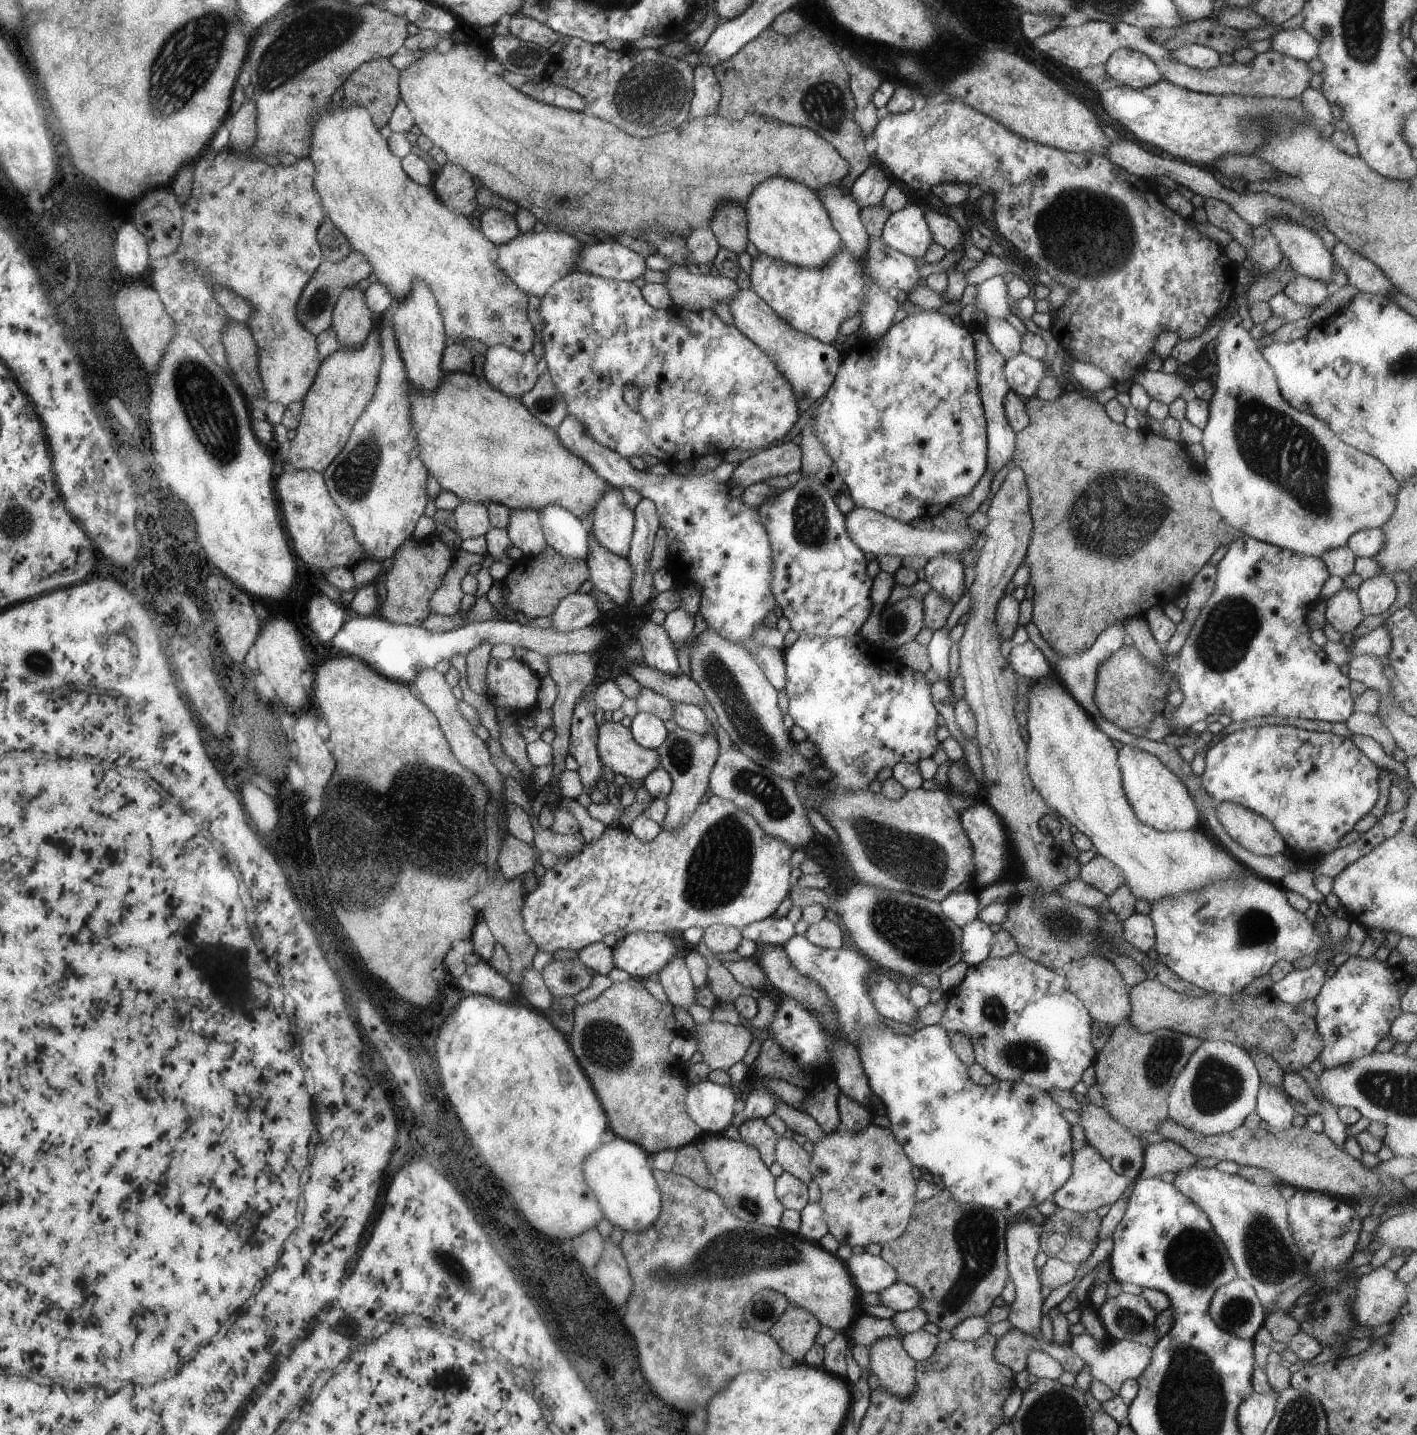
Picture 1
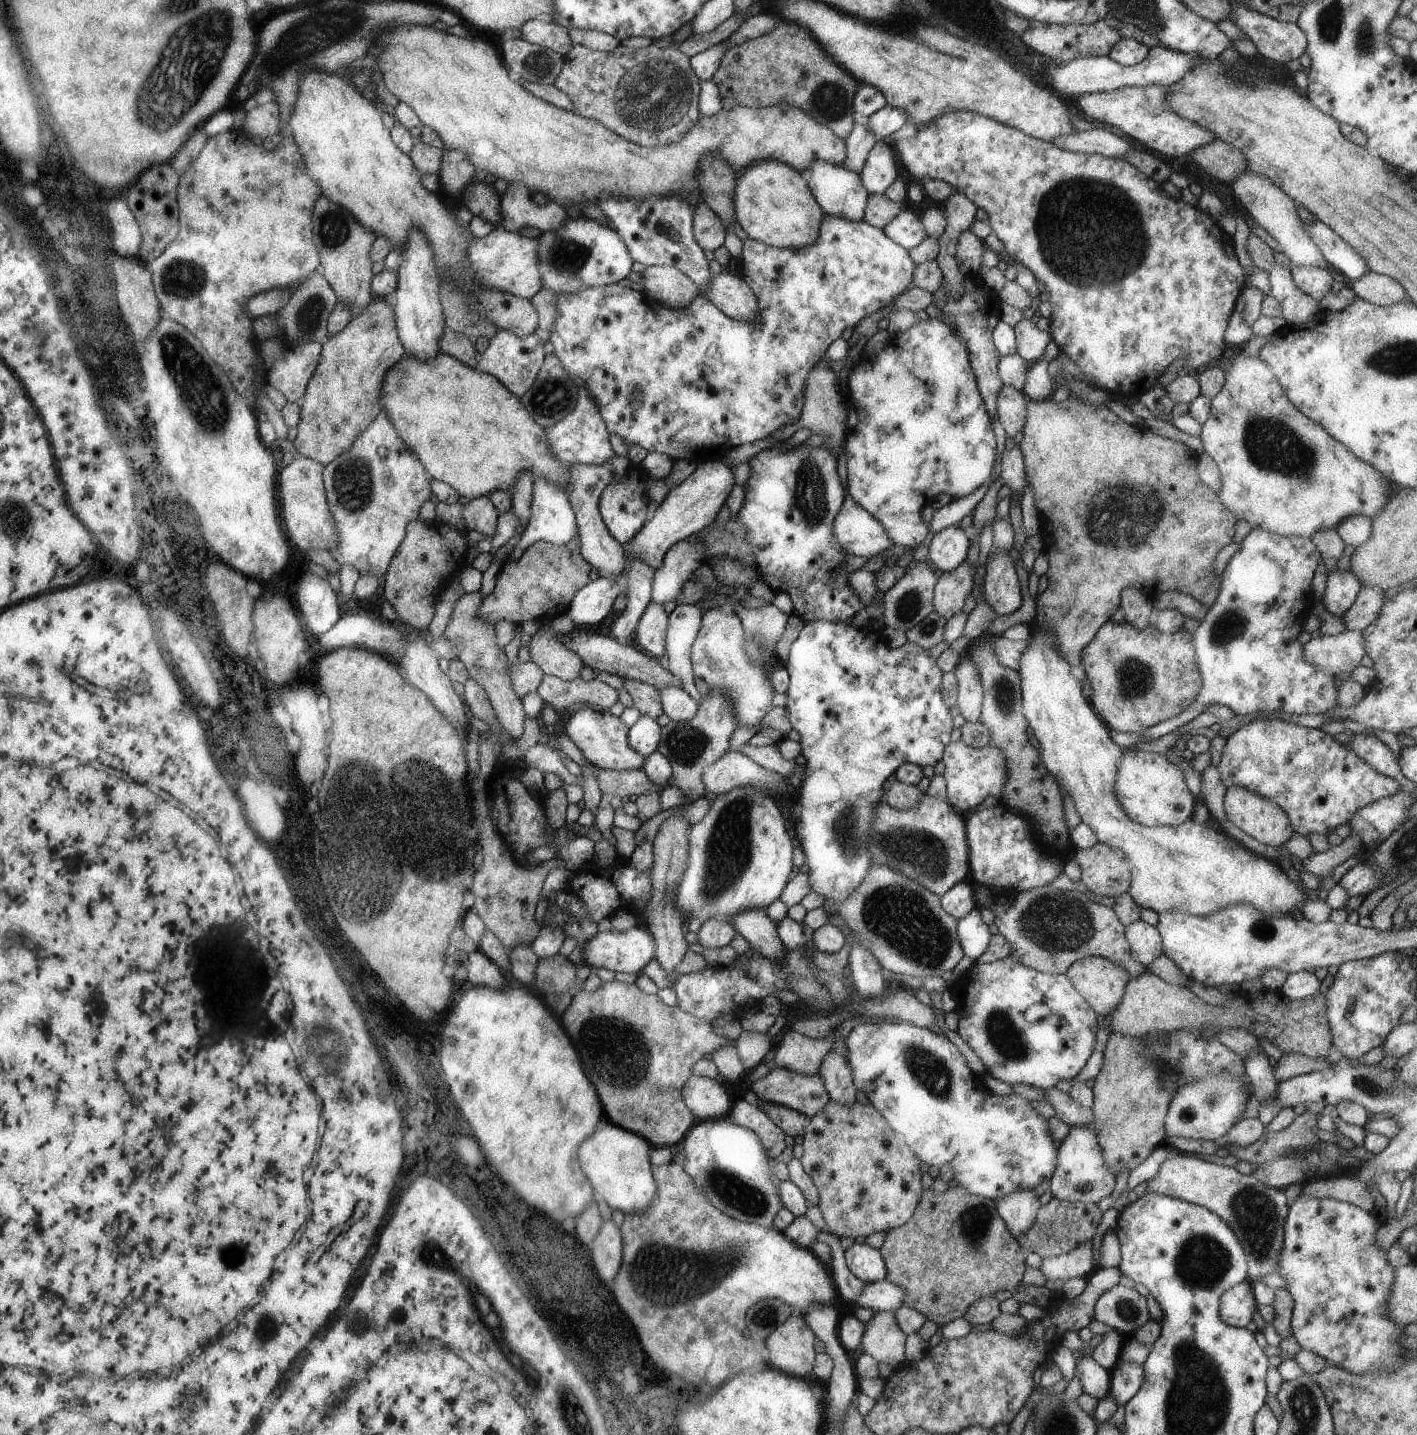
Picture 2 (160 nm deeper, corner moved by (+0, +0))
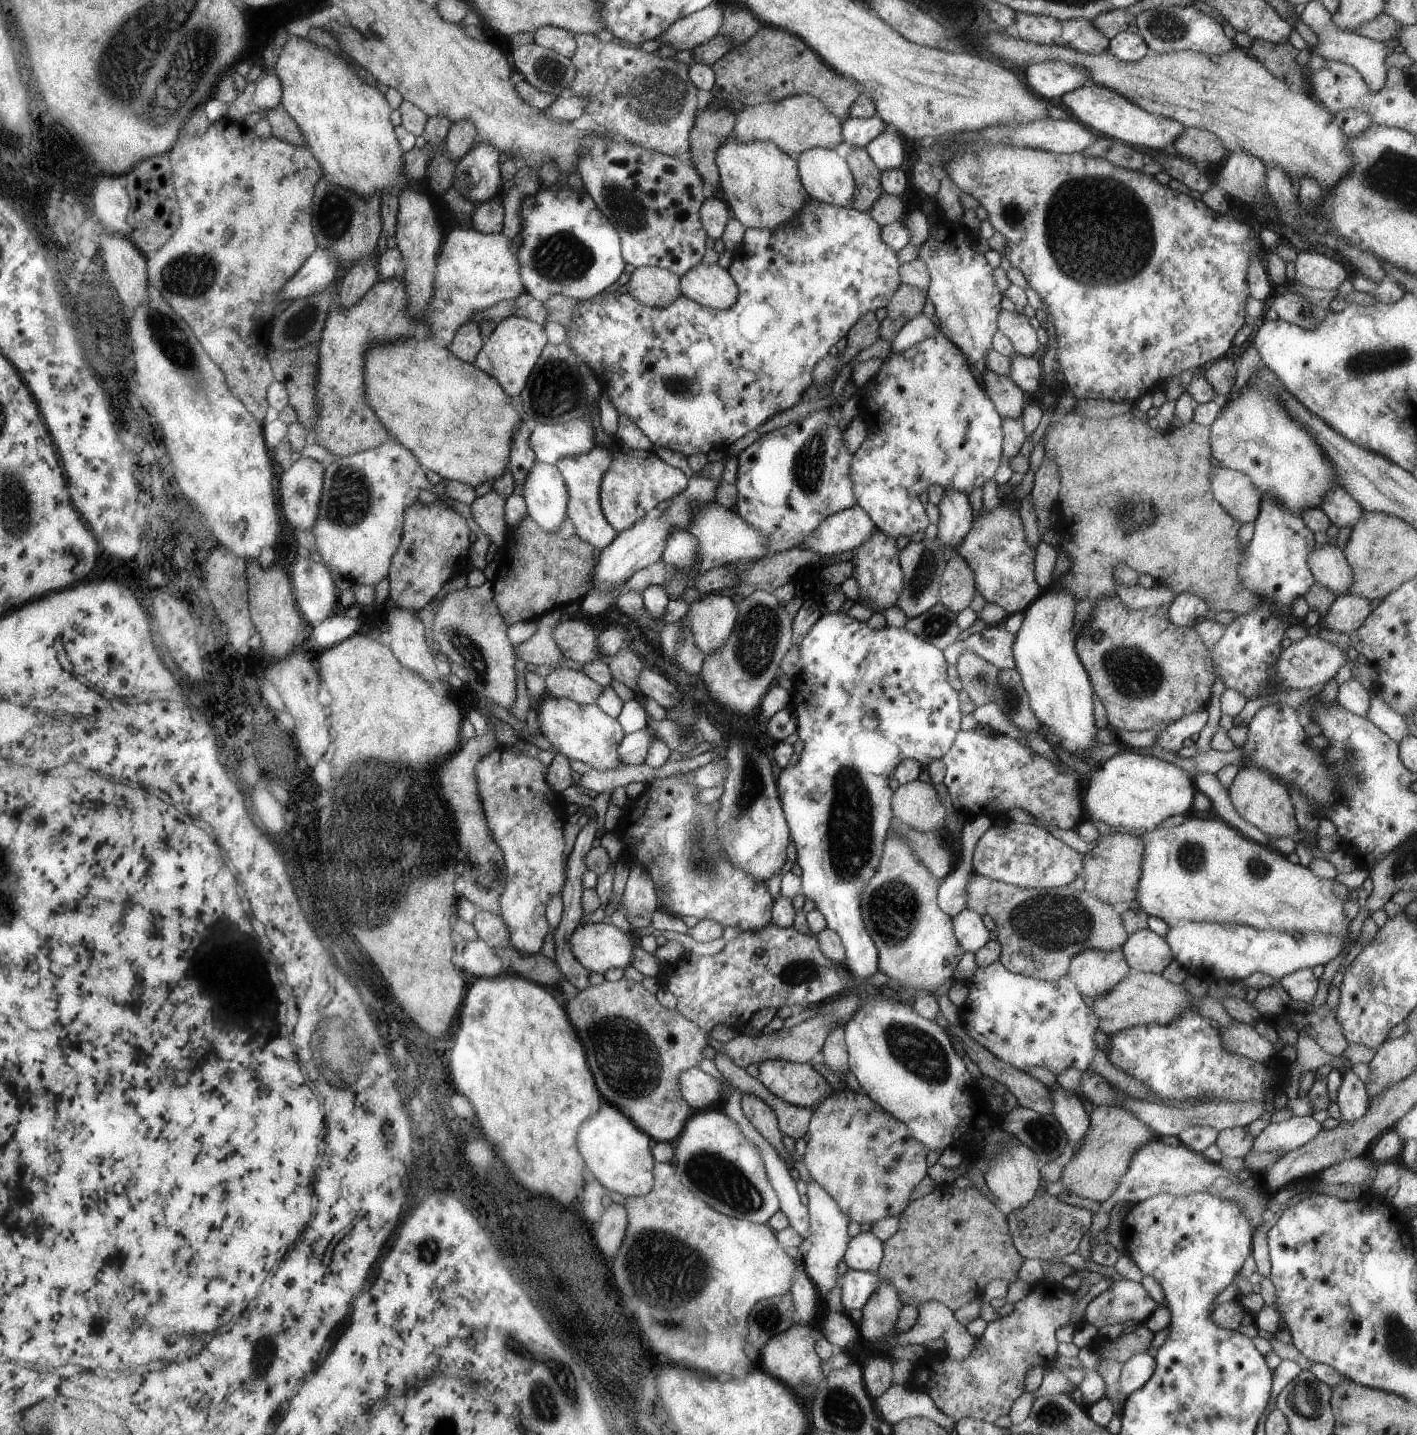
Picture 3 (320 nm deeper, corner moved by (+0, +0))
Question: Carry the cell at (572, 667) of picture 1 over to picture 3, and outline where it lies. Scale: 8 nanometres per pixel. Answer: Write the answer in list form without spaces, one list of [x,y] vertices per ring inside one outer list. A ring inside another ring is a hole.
[[[552,609],[550,613],[539,618],[537,631],[526,641],[516,646],[516,656],[528,664],[550,665],[553,670],[561,667],[558,662],[562,659],[563,652],[558,648],[553,636],[553,626],[560,622],[564,613],[559,609]]]

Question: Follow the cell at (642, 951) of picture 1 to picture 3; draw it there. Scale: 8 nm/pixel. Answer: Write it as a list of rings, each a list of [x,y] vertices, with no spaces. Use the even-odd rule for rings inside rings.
[[[607,920],[602,923],[582,923],[568,939],[571,955],[589,972],[603,974],[610,968],[630,966],[635,935],[612,925]]]

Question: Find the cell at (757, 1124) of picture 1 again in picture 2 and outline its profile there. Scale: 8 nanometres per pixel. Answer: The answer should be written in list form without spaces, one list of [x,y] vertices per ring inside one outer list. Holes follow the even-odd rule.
[[[744,1098],[738,1099],[730,1118],[736,1124],[749,1128],[759,1135],[767,1149],[768,1157],[776,1159],[786,1150],[790,1140],[785,1132],[776,1126],[767,1111],[763,1111],[760,1106],[749,1104]]]

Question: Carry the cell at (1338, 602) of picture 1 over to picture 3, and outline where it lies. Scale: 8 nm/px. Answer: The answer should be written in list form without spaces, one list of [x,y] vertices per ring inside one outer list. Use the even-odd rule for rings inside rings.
[[[1338,545],[1315,546],[1309,554],[1308,566],[1316,581],[1329,588],[1336,597],[1349,592],[1353,572]]]

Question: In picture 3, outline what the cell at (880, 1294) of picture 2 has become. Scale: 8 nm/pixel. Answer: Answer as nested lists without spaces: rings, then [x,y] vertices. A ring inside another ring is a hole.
[[[848,1269],[841,1278],[841,1299],[847,1314],[860,1310],[877,1289],[879,1278],[873,1272]]]

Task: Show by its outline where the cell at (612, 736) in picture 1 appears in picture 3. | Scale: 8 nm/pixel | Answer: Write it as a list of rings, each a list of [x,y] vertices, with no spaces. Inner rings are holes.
[[[548,694],[541,697],[536,716],[541,734],[568,760],[584,762],[590,769],[606,770],[616,768],[622,763],[619,746],[626,736],[617,718],[608,716],[594,703],[583,705],[568,699],[559,699]]]

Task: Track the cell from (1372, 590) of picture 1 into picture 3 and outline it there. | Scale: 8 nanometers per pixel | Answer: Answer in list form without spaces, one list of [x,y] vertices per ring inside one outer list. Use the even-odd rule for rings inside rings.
[[[1348,593],[1336,597],[1329,606],[1327,613],[1320,617],[1320,625],[1332,632],[1350,634],[1353,630],[1360,628],[1368,615],[1372,612],[1371,601]]]

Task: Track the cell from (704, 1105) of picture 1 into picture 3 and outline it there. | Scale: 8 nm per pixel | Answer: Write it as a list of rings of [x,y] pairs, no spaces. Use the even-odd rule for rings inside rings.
[[[699,1067],[688,1069],[679,1078],[682,1095],[694,1111],[703,1111],[720,1107],[723,1086],[718,1079],[705,1073]]]

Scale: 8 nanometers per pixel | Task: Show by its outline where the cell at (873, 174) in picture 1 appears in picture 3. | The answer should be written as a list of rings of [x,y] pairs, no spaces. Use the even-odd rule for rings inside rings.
[[[889,127],[864,147],[880,172],[894,167],[898,168],[904,162],[904,146],[899,135],[896,130]]]

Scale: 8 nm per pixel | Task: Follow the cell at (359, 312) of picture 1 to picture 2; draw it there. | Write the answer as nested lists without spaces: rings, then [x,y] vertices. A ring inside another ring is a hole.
[[[320,196],[314,204],[314,221],[312,222],[314,226],[314,241],[319,251],[320,258],[320,273],[326,280],[330,283],[330,286],[334,289],[335,295],[338,298],[338,301],[342,301],[345,305],[348,305],[350,308],[357,308],[357,313],[362,309],[366,309],[368,305],[373,301],[372,290],[370,290],[370,278],[372,278],[372,259],[371,259],[371,250],[374,248],[375,240],[377,237],[377,232],[374,229],[369,229],[367,226],[364,226],[359,219],[355,217],[347,208],[340,206],[338,203],[335,203],[332,199],[329,199],[327,196]]]

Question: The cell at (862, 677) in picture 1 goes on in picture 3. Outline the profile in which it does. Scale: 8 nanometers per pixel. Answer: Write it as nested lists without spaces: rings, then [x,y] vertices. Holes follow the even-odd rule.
[[[841,611],[824,615],[816,622],[810,632],[808,632],[807,637],[803,638],[803,641],[799,644],[799,654],[803,669],[795,682],[795,688],[790,691],[790,694],[791,708],[797,718],[797,733],[799,738],[804,740],[804,748],[796,765],[782,769],[778,786],[780,798],[783,800],[783,809],[787,814],[788,826],[791,826],[791,837],[797,850],[795,863],[802,868],[802,874],[800,874],[801,894],[807,900],[813,901],[814,908],[818,909],[826,919],[827,928],[832,929],[840,937],[846,949],[846,958],[843,966],[855,977],[871,977],[879,970],[878,953],[871,934],[864,926],[861,898],[864,887],[870,882],[879,867],[885,838],[894,820],[891,809],[893,791],[888,783],[892,777],[893,770],[900,761],[916,759],[920,764],[929,764],[932,760],[943,757],[950,750],[957,732],[960,732],[960,719],[963,716],[960,711],[960,700],[958,699],[959,691],[947,679],[949,662],[946,660],[943,651],[922,640],[922,637],[916,636],[905,626],[886,626],[880,630],[874,630],[870,629],[866,623],[853,619],[848,613]]]

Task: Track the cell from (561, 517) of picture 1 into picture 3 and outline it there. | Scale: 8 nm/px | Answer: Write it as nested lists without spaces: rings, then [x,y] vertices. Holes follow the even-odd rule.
[[[537,460],[518,489],[524,497],[527,514],[545,531],[553,533],[567,517],[567,486],[556,465]]]

